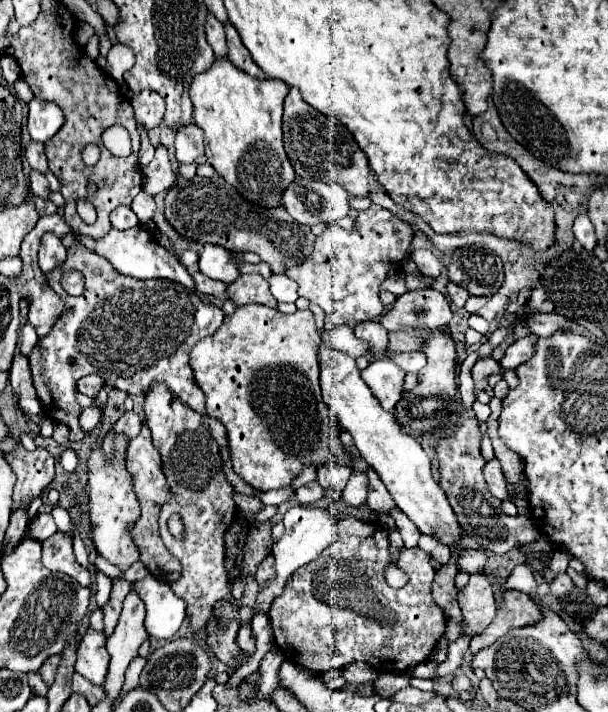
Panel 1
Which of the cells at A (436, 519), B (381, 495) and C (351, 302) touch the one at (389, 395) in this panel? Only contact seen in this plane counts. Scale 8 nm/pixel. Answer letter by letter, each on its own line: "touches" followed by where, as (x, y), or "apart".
A: touches (373, 394)
B: apart
C: apart

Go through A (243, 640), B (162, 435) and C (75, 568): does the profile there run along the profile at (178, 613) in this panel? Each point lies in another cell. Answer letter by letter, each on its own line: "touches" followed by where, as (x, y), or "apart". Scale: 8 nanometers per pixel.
A: apart
B: touches (180, 597)
C: apart

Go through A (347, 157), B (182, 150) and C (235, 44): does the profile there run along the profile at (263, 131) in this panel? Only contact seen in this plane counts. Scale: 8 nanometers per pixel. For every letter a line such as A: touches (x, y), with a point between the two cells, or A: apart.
A: touches (283, 135)
B: touches (202, 136)
C: touches (243, 71)

